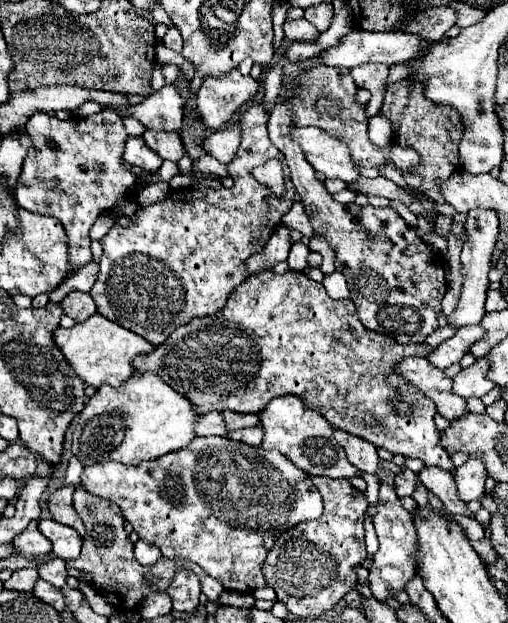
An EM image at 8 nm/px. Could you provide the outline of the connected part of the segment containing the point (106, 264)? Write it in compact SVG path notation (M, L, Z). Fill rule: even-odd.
M250 104L248 110L238 120L242 126L242 142L240 142L240 148L234 160L228 164L228 172L234 178L232 190L228 188L172 190L166 202L152 204L148 208L138 208L134 214L136 222L132 226L114 224L110 232L100 240L104 254L100 260L98 280L92 286L90 296L94 298L98 312L102 316L140 334L152 344L162 344L178 326L188 324L196 316L212 316L218 310L222 310L228 300L228 294L246 280L244 260L250 254L260 252L264 248L272 232L280 226L280 218L294 204L296 188L290 180L288 166L284 162L284 156L278 152L278 148L268 138L268 130L266 130L268 112L262 108L262 104ZM272 158L280 160L282 170L284 170L288 192L282 198L276 198L270 188L262 186L260 182L252 178L252 170Z

